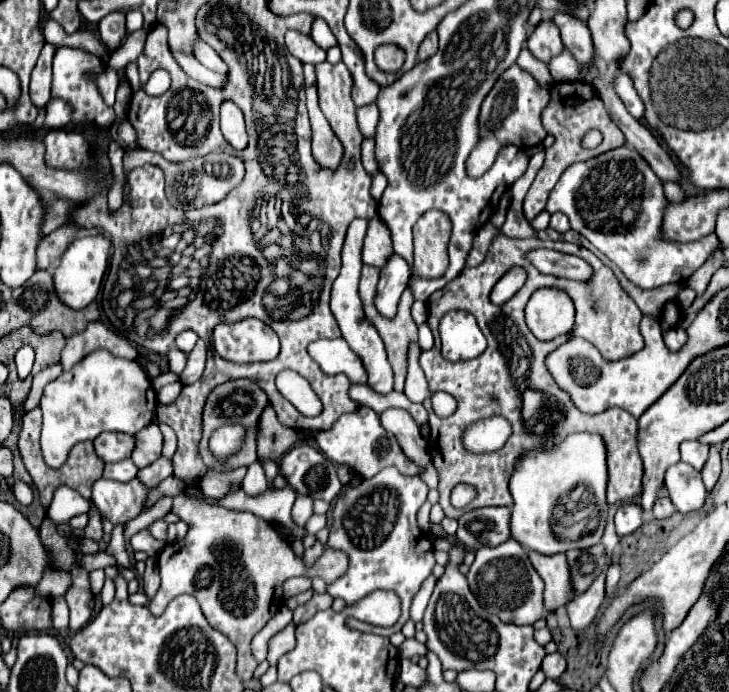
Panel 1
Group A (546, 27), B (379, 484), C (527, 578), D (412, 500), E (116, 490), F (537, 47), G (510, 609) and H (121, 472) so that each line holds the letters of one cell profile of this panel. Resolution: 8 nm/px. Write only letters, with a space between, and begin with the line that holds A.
A F
B D
C G
E
H

